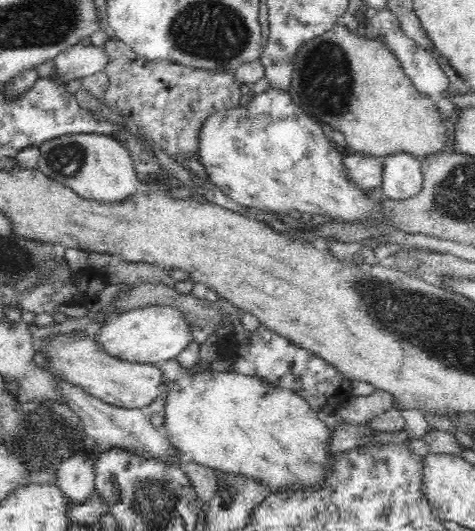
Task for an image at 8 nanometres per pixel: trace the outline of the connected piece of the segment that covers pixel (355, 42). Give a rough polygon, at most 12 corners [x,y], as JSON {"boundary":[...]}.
{"boundary":[[335,22],[297,46],[292,90],[352,152],[446,145],[387,33]]}

